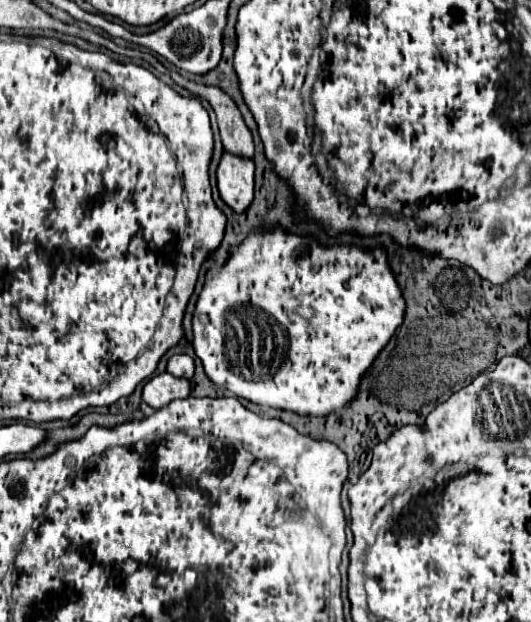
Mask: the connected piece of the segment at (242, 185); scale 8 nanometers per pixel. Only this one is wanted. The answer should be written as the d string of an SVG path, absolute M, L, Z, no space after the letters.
M223 154L217 168L217 186L223 202L233 208L233 212L245 212L253 202L253 160Z

